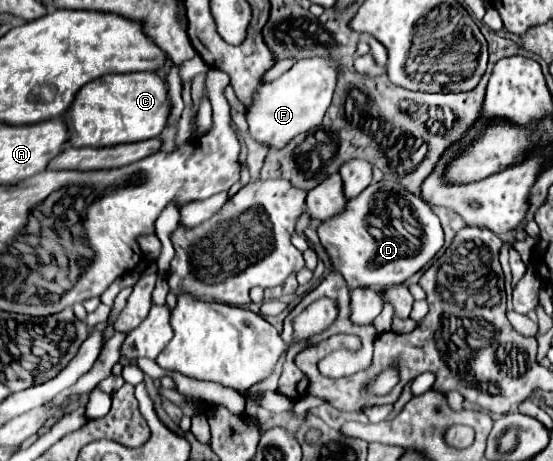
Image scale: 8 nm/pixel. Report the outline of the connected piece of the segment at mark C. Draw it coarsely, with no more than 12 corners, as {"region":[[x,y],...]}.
{"region":[[156,72],[88,82],[64,114],[70,146],[158,136],[170,116]]}

